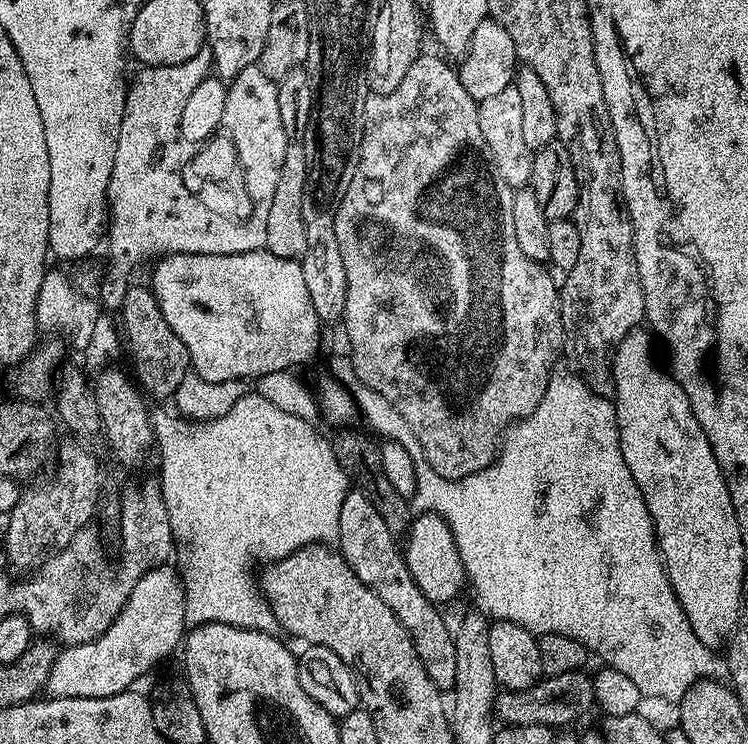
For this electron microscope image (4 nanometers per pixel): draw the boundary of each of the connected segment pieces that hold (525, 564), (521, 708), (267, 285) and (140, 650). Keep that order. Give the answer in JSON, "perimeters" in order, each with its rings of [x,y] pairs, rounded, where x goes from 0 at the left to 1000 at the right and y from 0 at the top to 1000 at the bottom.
{"perimeters":[[[[469,474],[447,477],[440,489],[440,504],[459,516],[469,532],[473,535],[477,552],[483,560],[488,562],[489,571],[496,579],[505,579],[521,591],[531,591],[540,598],[551,618],[556,632],[555,661],[548,669],[548,680],[555,690],[582,688],[599,703],[600,712],[604,714],[607,728],[611,731],[612,745],[616,747],[618,761],[622,773],[628,781],[628,790],[636,794],[636,801],[642,805],[640,816],[659,835],[680,833],[703,847],[709,847],[711,853],[721,858],[730,852],[751,852],[757,858],[767,858],[783,868],[793,883],[803,882],[806,891],[814,898],[828,901],[830,906],[837,906],[837,911],[844,911],[848,922],[853,922],[857,937],[873,935],[877,941],[898,941],[906,944],[936,914],[949,914],[963,911],[969,907],[971,892],[967,886],[957,883],[959,878],[951,871],[945,871],[939,863],[933,863],[933,852],[922,841],[906,804],[901,798],[898,785],[893,781],[893,773],[888,765],[888,757],[882,754],[882,743],[877,741],[877,714],[874,702],[869,696],[869,685],[864,685],[864,675],[858,669],[858,659],[853,659],[853,648],[848,648],[848,637],[842,637],[842,626],[837,626],[837,616],[832,616],[832,599],[829,598],[829,579],[824,566],[824,544],[814,534],[794,530],[783,513],[763,497],[739,499],[733,509],[730,530],[725,530],[725,540],[703,560],[702,565],[693,565],[679,577],[670,598],[663,620],[634,637],[628,637],[616,645],[594,645],[572,624],[568,616],[563,595],[547,579],[535,558],[527,552],[521,540],[517,539],[505,524],[497,519],[491,519],[489,513],[480,508],[477,497],[473,495]]],[[[773,901],[763,902],[762,906],[726,910],[703,929],[667,929],[659,958],[670,972],[682,974],[730,974],[746,978],[762,973],[786,952],[790,953],[794,944],[791,909],[783,905],[785,902]]],[[[353,333],[338,339],[318,341],[254,341],[253,339],[226,339],[207,351],[209,362],[203,366],[201,386],[211,411],[217,417],[217,427],[222,427],[222,438],[243,454],[243,465],[251,472],[251,487],[255,499],[275,513],[302,513],[322,508],[344,508],[366,503],[368,499],[389,496],[390,489],[406,489],[428,468],[428,445],[430,437],[425,422],[420,419],[420,406],[414,406],[414,395],[409,390],[409,374],[404,374],[404,358],[400,349],[372,347],[372,341],[361,341]]],[[[229,757],[213,758],[210,763],[193,769],[174,793],[152,836],[130,860],[114,866],[95,866],[76,875],[72,895],[67,895],[63,934],[78,938],[147,938],[159,930],[172,929],[186,909],[195,907],[207,892],[217,891],[234,871],[237,875],[242,870],[249,855],[247,825],[246,782],[242,770]]]]}

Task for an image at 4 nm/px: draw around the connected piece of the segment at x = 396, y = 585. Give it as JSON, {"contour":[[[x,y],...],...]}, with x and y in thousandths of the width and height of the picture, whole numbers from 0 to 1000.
{"contour":[[[468,659],[457,675],[457,692],[452,695],[452,741],[460,754],[484,777],[521,820],[543,841],[553,868],[559,874],[559,884],[564,884],[564,895],[570,895],[570,906],[590,925],[603,927],[607,922],[607,859],[606,845],[599,844],[596,835],[588,829],[590,820],[582,810],[567,801],[564,793],[555,785],[553,777],[545,765],[541,743],[536,733],[529,733],[531,722],[511,702],[511,691],[500,685],[500,675],[487,661]]]}

